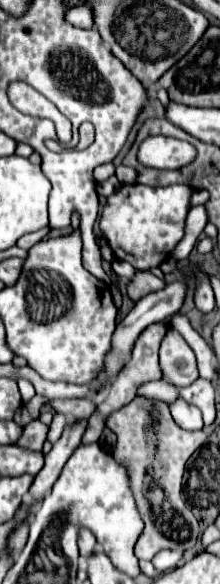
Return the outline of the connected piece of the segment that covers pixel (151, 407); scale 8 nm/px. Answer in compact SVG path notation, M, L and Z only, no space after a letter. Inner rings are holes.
M134 397L128 405L112 411L106 419L106 427L118 437L114 455L120 461L128 461L132 471L132 491L138 501L140 515L144 519L144 531L136 543L136 557L150 561L162 549L190 549L198 543L200 527L190 507L182 497L182 477L190 455L204 445L204 431L180 429L170 411L168 403L146 401Z

